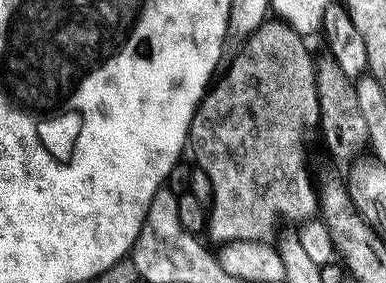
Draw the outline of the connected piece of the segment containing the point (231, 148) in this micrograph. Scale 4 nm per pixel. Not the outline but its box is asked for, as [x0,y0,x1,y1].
[189,17,320,245]

